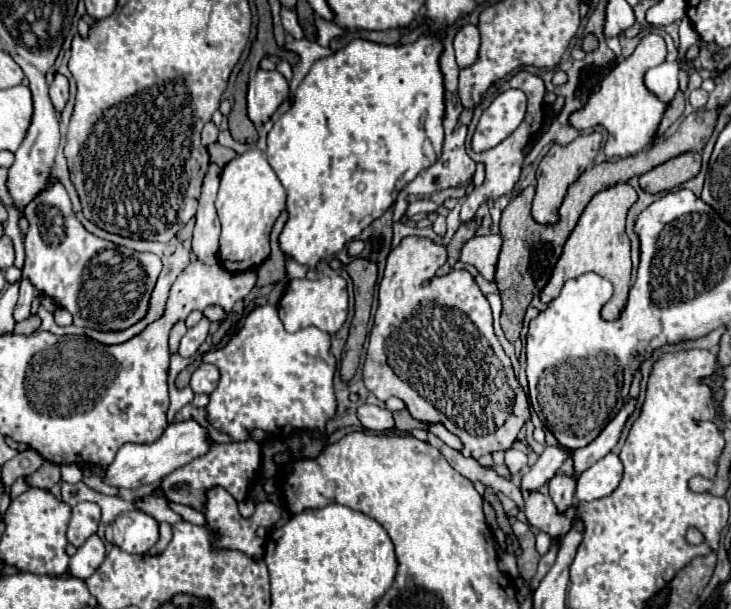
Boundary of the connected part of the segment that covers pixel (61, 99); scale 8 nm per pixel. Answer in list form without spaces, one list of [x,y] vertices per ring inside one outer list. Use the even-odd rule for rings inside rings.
[[[56,73],[54,81],[50,83],[50,99],[52,99],[56,111],[62,111],[62,107],[69,99],[69,81],[60,73]]]

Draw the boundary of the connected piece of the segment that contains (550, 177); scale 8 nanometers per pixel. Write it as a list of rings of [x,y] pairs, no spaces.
[[[590,133],[590,135],[580,135],[576,137],[572,143],[568,145],[552,145],[550,151],[544,155],[544,159],[538,165],[538,187],[536,187],[536,197],[532,203],[532,217],[546,225],[546,223],[556,223],[560,219],[558,209],[566,197],[568,187],[584,173],[584,169],[594,161],[594,157],[600,151],[600,143],[602,143],[602,135],[600,133]]]

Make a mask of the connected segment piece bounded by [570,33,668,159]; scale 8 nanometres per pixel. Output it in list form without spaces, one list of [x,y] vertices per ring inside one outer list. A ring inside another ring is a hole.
[[[648,33],[640,39],[636,51],[628,59],[624,59],[620,65],[616,65],[610,73],[602,77],[592,77],[586,81],[586,89],[590,89],[596,83],[600,83],[600,89],[592,93],[588,103],[570,117],[570,123],[574,127],[576,125],[592,125],[592,127],[602,125],[610,133],[610,139],[604,149],[608,159],[618,159],[618,157],[622,159],[622,157],[636,155],[654,141],[658,125],[668,105],[648,91],[648,87],[644,85],[644,75],[650,67],[664,63],[664,59],[666,59],[664,39],[656,33]]]

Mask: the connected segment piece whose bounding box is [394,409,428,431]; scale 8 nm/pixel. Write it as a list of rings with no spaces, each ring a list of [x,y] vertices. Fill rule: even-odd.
[[[406,409],[396,411],[396,413],[394,413],[394,419],[396,419],[396,427],[398,427],[398,429],[402,429],[402,431],[428,429],[428,425],[426,425],[426,423],[422,423],[422,421],[414,421],[414,419],[412,419],[412,415],[408,415],[408,411],[406,411]]]

